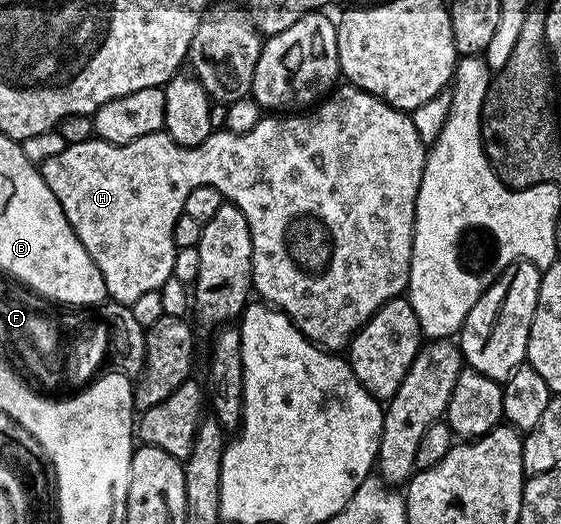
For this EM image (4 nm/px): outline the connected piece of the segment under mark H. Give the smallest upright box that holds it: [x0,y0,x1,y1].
[41,84,427,353]

